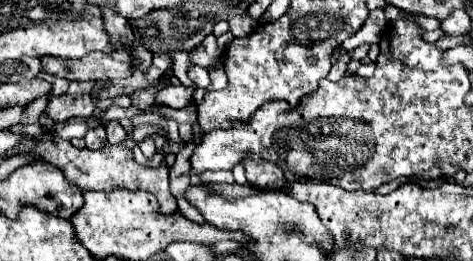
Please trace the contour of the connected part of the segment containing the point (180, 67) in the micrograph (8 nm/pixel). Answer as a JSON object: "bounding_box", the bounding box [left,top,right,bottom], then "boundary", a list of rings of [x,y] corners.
{"bounding_box":[173,51,193,87],"boundary":[[[175,51],[173,53],[173,61],[175,61],[175,77],[187,85],[193,87],[193,83],[187,79],[187,67],[189,67],[189,53],[187,51]]]}

